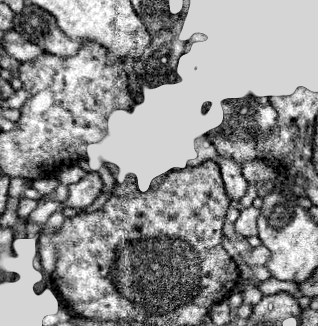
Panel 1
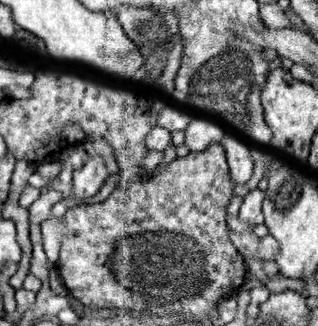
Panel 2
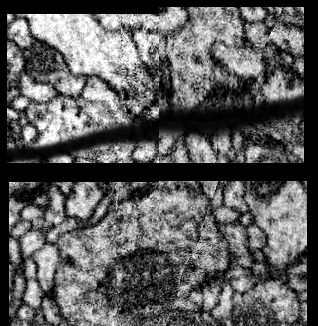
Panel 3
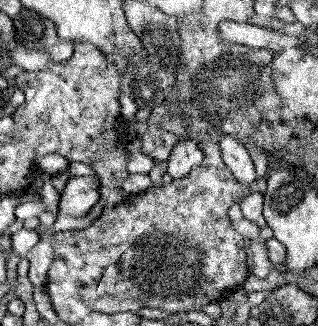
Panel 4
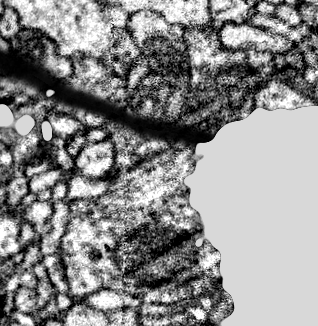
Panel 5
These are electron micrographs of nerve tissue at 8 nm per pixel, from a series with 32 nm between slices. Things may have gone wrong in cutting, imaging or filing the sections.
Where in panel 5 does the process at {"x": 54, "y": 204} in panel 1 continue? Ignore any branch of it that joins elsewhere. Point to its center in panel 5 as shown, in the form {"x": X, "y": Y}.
{"x": 41, "y": 213}

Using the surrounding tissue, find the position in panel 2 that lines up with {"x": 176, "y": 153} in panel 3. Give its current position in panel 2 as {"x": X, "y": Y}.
{"x": 210, "y": 150}

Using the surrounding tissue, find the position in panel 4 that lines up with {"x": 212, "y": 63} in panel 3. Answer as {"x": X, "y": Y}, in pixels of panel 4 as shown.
{"x": 222, "y": 36}

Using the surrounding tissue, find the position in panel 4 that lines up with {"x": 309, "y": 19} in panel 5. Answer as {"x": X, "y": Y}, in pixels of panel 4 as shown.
{"x": 305, "y": 18}

